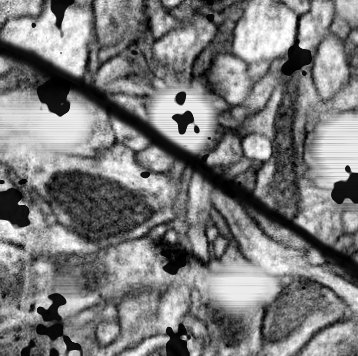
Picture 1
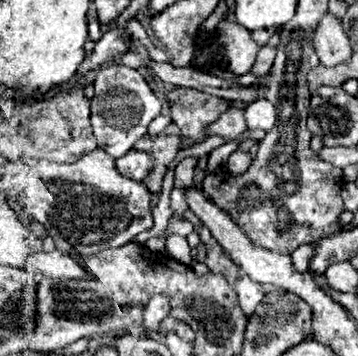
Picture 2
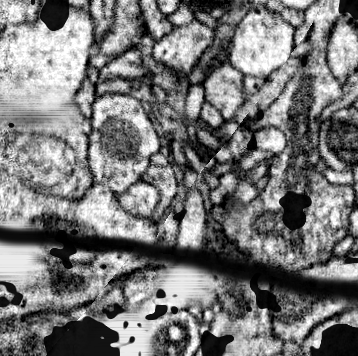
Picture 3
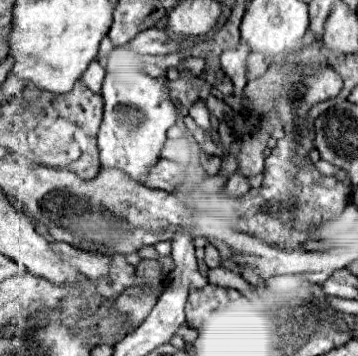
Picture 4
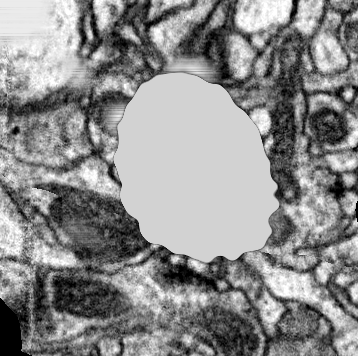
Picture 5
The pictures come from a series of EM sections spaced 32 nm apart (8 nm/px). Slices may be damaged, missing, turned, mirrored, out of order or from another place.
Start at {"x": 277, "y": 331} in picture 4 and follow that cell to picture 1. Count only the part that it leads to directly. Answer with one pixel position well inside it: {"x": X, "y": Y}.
{"x": 305, "y": 307}

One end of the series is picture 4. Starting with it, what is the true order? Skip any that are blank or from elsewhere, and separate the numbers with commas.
4, 3, 1, 2, 5

